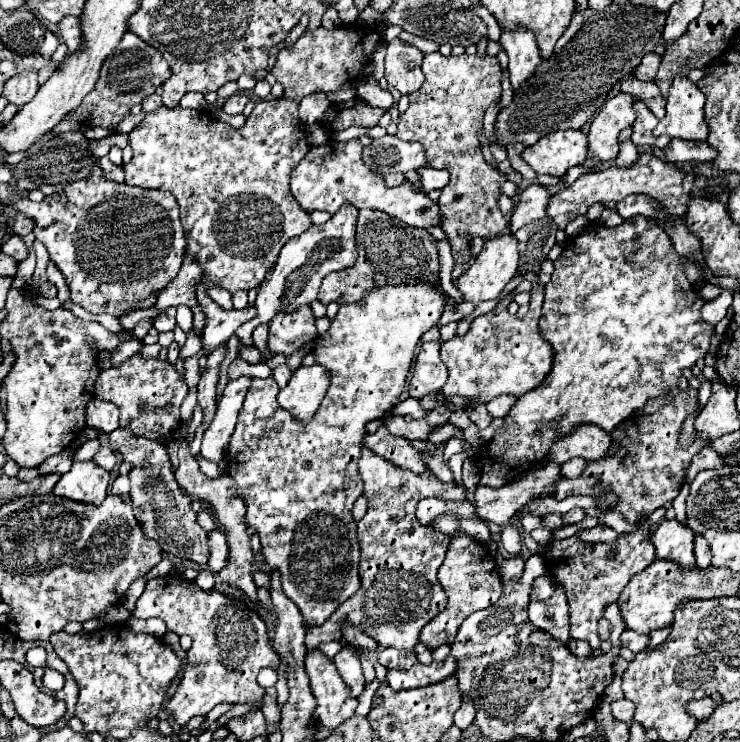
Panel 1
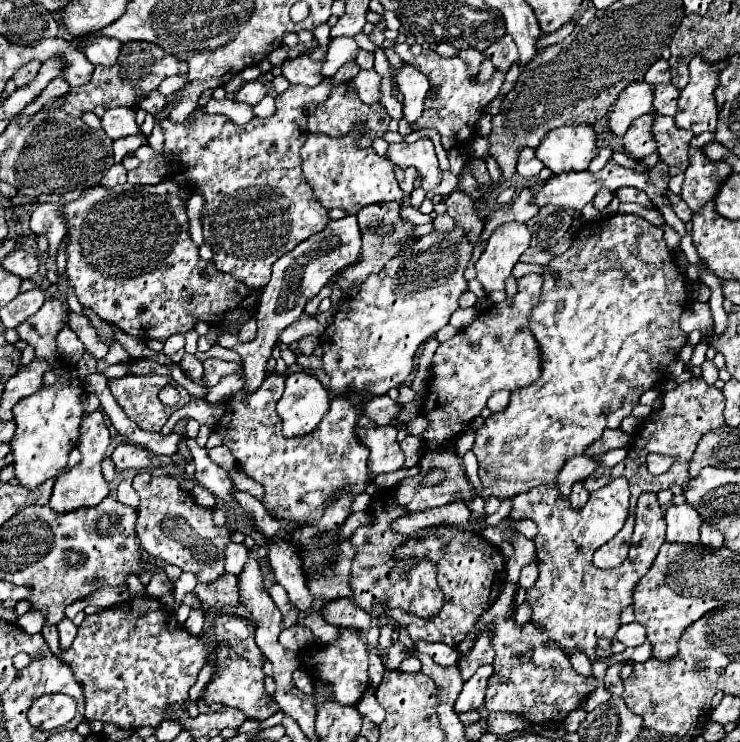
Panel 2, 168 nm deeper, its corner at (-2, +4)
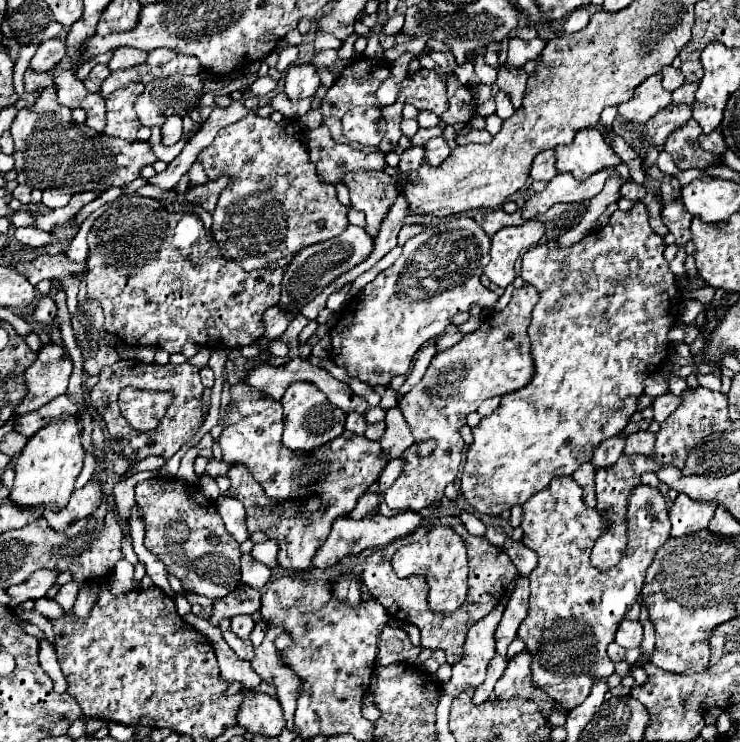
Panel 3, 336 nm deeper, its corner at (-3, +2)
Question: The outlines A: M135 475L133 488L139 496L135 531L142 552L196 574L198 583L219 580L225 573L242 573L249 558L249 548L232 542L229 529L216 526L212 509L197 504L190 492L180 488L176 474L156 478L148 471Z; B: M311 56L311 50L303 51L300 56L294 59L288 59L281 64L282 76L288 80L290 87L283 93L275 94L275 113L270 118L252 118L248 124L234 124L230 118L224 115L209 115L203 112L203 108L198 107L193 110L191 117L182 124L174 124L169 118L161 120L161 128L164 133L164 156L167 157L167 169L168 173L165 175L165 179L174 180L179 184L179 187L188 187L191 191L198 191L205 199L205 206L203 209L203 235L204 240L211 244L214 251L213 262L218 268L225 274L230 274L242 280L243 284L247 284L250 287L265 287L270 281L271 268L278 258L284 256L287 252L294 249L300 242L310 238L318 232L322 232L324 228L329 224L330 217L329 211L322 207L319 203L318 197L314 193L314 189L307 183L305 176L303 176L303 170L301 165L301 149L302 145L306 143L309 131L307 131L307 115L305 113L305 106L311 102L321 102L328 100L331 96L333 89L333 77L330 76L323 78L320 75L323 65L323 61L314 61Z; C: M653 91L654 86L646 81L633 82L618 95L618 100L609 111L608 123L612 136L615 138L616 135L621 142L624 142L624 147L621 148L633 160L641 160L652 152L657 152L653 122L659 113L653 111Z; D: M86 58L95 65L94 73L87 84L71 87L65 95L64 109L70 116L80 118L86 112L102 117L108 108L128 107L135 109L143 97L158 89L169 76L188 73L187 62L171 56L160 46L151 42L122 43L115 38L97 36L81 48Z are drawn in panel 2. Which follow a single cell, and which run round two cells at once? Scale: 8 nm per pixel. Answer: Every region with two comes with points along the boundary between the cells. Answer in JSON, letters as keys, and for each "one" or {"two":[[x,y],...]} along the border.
{"A":{"two":[[231,541],[225,546],[224,550],[224,568],[226,572]]},"B":{"two":[[323,78],[319,83],[312,86],[302,84],[291,85]]},"C":{"two":[[653,111],[636,117],[621,139]]},"D":{"two":[[123,43],[118,57],[113,64],[108,66],[102,64],[95,65]]}}

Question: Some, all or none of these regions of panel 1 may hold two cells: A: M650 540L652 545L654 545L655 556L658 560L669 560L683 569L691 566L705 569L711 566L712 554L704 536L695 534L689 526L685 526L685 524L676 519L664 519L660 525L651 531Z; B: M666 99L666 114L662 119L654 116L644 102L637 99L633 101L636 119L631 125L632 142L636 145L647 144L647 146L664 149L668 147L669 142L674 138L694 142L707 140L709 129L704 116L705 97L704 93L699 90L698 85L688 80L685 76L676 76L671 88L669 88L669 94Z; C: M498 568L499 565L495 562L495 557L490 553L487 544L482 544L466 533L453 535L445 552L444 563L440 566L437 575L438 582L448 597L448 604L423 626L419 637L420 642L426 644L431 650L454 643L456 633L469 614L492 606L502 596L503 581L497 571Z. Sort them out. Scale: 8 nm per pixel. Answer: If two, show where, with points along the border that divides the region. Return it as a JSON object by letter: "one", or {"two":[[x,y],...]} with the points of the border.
{"A":{"two":[[695,534],[693,539],[695,565]]},"B":{"two":[[659,119],[653,131],[656,134],[664,134],[671,138]]},"C":"one"}

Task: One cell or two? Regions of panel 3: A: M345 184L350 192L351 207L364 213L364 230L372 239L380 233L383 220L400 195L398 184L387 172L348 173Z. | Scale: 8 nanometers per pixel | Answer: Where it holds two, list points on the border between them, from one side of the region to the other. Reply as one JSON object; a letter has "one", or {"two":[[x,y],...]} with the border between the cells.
{"A":"one"}

